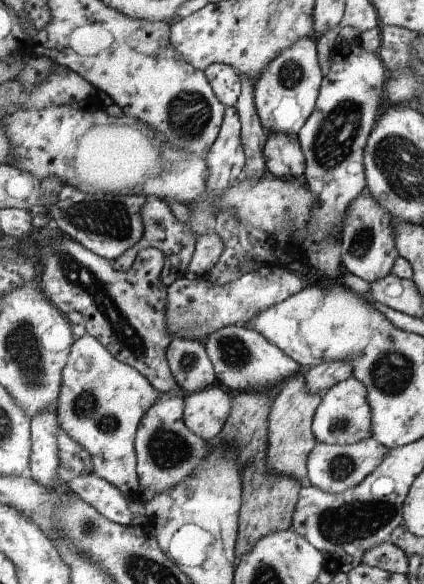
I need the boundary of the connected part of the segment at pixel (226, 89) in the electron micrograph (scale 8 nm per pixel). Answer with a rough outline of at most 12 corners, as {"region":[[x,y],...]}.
{"region":[[224,63],[205,73],[225,106],[241,98],[242,78]]}

